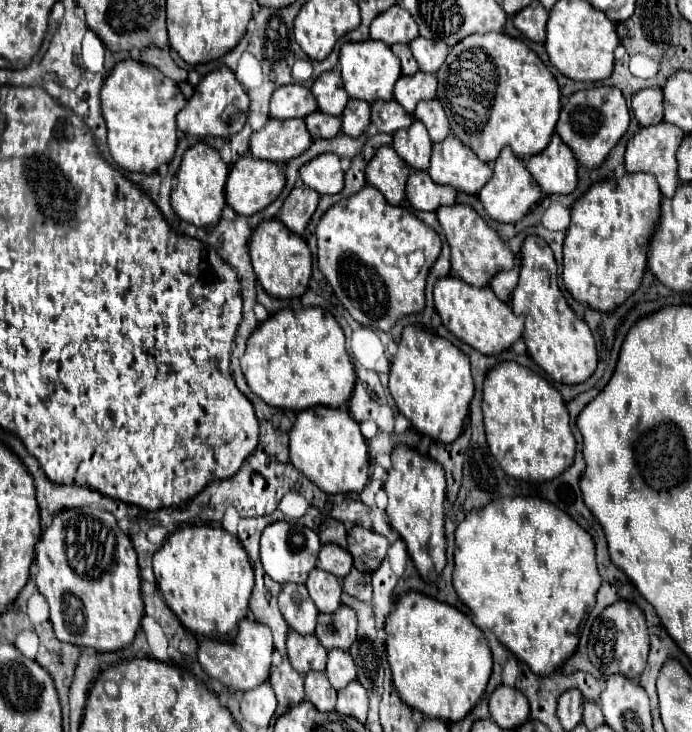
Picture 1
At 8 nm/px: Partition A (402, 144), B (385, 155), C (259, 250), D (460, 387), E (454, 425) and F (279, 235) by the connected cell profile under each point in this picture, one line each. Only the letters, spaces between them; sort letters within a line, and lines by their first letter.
A
B
C F
D E

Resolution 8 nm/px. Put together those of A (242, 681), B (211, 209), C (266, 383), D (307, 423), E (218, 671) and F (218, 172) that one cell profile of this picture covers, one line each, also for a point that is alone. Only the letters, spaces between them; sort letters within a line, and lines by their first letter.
A E
B F
C
D

